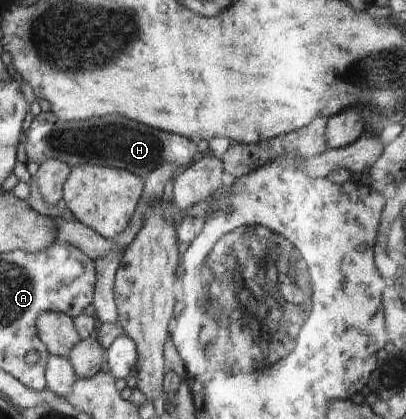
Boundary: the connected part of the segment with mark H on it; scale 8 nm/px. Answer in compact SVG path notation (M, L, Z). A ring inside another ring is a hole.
M51 111L41 112L29 125L24 145L27 163L41 164L50 158L65 162L70 168L82 164L110 166L139 176L151 174L165 163L180 170L193 164L200 156L191 139L157 131L119 115L63 122L56 119Z

